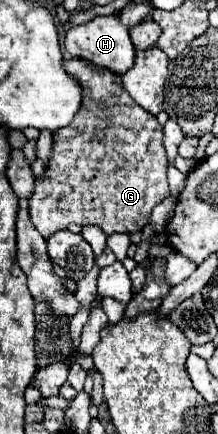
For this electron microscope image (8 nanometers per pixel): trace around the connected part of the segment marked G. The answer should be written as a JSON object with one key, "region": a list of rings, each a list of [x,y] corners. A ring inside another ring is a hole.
{"region":[[[68,59],[64,67],[82,83],[82,111],[70,127],[52,135],[52,157],[30,197],[30,219],[44,239],[70,223],[96,225],[106,235],[136,233],[150,221],[152,209],[170,193],[162,125],[156,115],[132,99],[122,101],[120,75],[94,69],[84,59]]]}

